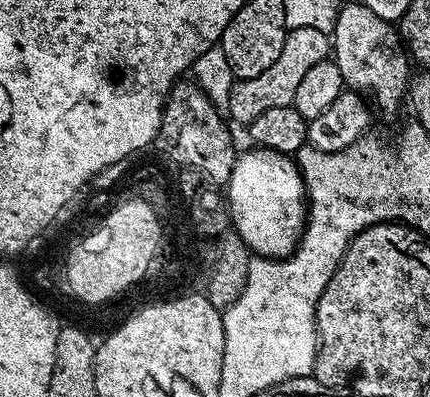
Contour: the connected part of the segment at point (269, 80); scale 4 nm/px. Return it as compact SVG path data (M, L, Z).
M290 29L287 30L284 49L280 49L280 57L260 73L260 77L248 77L239 79L232 85L232 93L228 97L228 105L225 110L229 118L242 125L249 125L260 113L267 109L277 107L288 107L293 104L296 97L296 89L300 86L300 81L312 65L324 61L331 54L332 39L330 35L320 33L320 29Z

